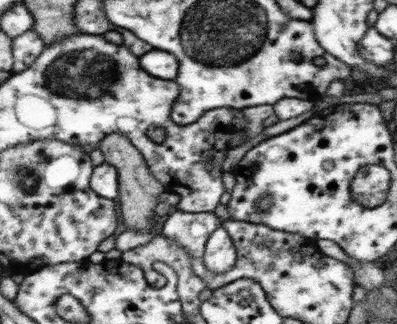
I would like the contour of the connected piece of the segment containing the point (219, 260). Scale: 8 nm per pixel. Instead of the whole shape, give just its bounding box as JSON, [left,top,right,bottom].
[203,224,236,273]

